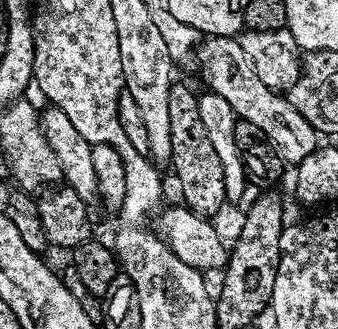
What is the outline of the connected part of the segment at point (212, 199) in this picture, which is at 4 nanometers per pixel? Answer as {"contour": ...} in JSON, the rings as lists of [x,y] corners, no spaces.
{"contour":[[[171,85],[168,92],[168,116],[172,123],[172,167],[178,177],[178,186],[182,189],[181,201],[186,209],[203,216],[214,216],[221,206],[227,205],[224,188],[224,168],[220,168],[220,156],[212,148],[212,139],[204,128],[198,94],[186,86]]]}

